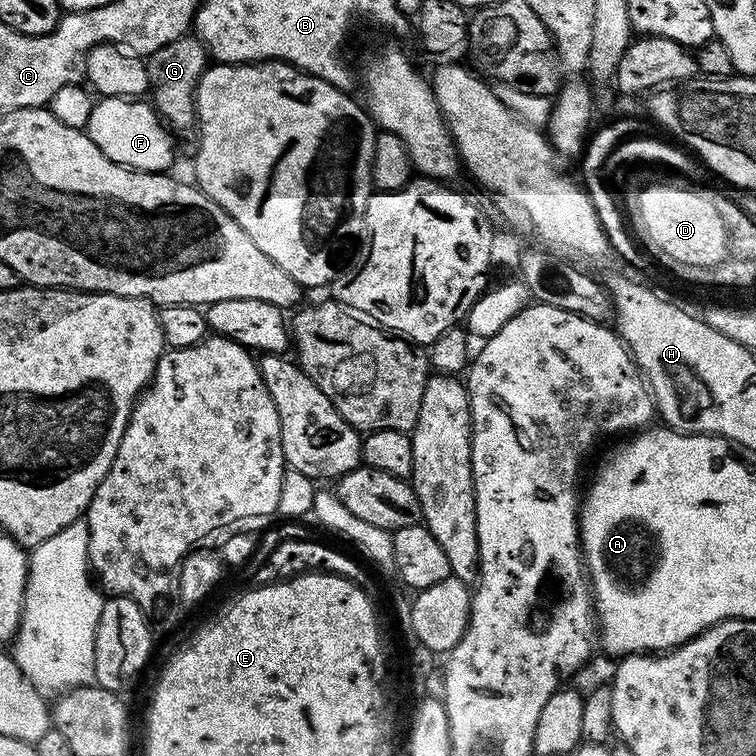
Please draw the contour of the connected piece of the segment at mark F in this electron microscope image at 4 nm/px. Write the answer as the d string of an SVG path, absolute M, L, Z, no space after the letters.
M106 96L97 99L92 106L90 122L86 129L88 137L114 162L137 172L167 173L172 164L174 136L160 119L160 113L151 103L140 98L128 99L123 96Z

